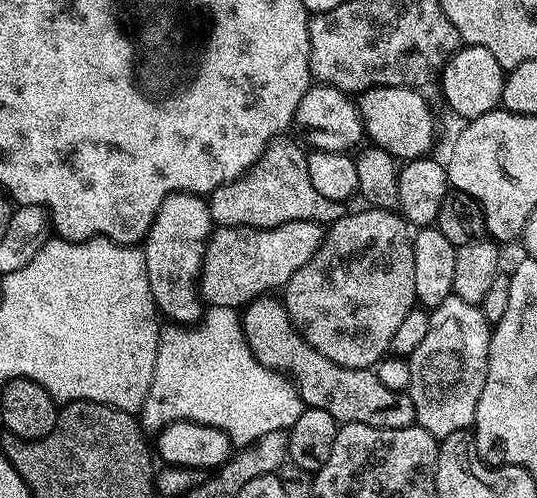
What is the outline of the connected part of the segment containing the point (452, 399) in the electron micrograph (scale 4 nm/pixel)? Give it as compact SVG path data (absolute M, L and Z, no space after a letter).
M450 296L432 307L427 336L408 357L411 384L408 393L415 404L416 425L440 440L460 430L469 430L475 420L479 396L487 380L491 323L480 306Z

